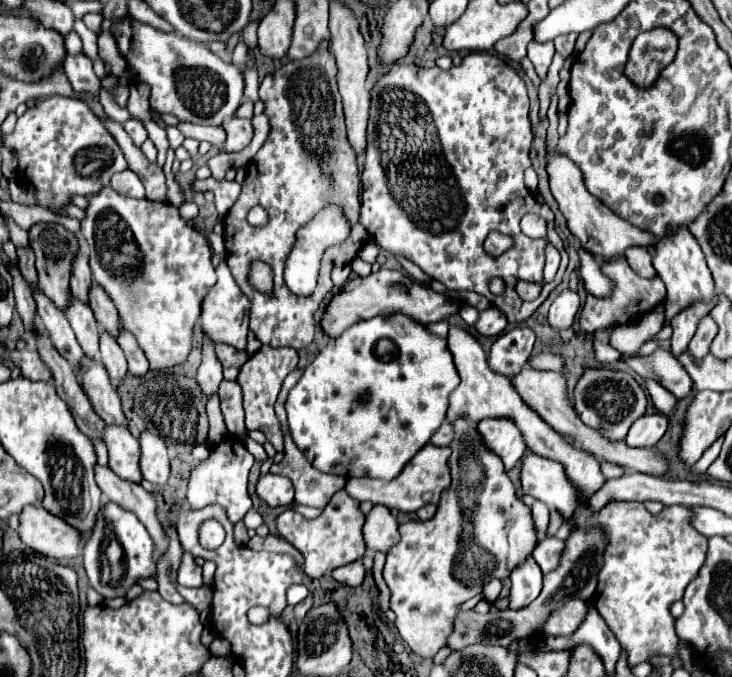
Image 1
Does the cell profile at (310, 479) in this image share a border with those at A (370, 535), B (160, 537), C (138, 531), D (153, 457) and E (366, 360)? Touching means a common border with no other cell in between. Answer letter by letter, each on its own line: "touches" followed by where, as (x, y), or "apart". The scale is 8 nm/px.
A: apart
B: apart
C: apart
D: apart
E: touches (308, 459)

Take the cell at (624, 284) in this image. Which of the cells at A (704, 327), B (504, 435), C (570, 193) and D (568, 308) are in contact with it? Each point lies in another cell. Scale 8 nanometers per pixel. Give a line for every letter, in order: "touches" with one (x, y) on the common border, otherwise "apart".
A: apart
B: apart
C: touches (612, 258)
D: touches (577, 316)

